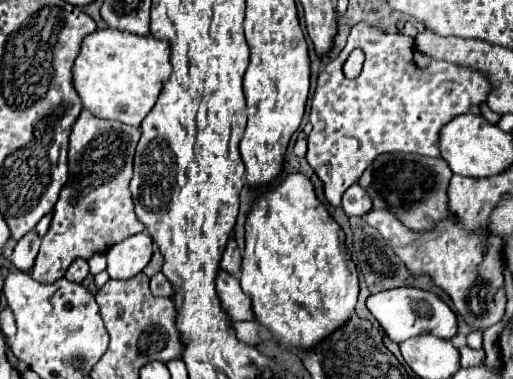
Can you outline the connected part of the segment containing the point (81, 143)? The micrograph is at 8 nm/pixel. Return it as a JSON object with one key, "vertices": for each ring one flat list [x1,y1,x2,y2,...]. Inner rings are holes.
{"vertices":[[88,110,80,112,70,136,70,180,60,192,50,230,42,238,36,264,30,272,36,282,56,282,58,278,64,278,74,260,90,260,94,254,104,254,114,244,144,230,144,224,134,214,134,202,128,188,138,140,140,130,134,126,96,118]]}

